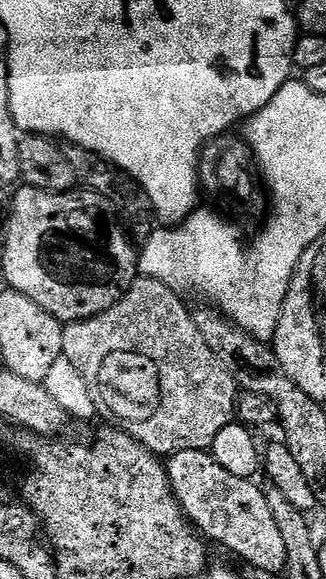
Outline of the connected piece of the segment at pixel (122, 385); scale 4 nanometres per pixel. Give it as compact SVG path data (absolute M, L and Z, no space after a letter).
M140 275L114 307L85 321L64 325L64 357L70 359L70 363L78 367L78 375L86 379L97 414L157 455L191 449L211 450L218 431L233 424L236 417L236 380L218 363L218 355L206 347L193 310L188 310L184 301L185 298L166 287L166 283Z

